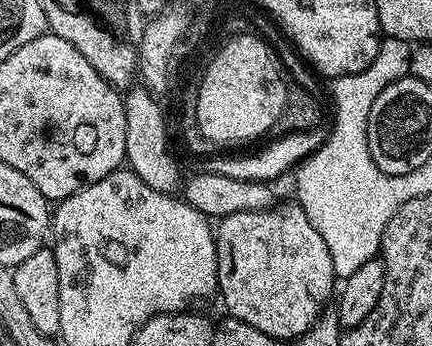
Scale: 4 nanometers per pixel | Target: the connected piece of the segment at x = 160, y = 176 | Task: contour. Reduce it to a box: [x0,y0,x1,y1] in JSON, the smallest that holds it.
[124,85,183,195]

